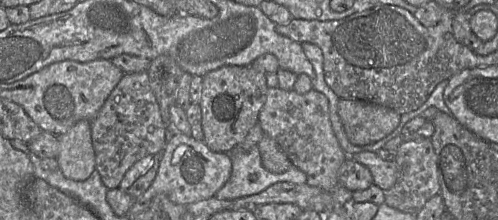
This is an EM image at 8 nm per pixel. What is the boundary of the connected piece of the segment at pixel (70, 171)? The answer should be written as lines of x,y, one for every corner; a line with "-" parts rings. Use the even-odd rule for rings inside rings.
91,120
78,121
67,132
57,137
57,161
63,175
74,181
87,180
96,169

